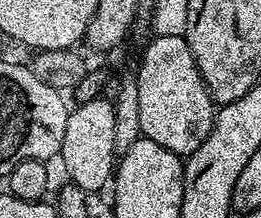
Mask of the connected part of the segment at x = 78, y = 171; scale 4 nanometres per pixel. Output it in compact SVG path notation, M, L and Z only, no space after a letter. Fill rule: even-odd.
M98 97L88 102L79 102L68 113L65 124L65 140L61 144L58 157L63 158L70 185L86 190L102 191L103 185L112 181L117 165L117 155L113 144L113 116L115 104L110 98Z

